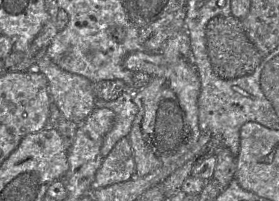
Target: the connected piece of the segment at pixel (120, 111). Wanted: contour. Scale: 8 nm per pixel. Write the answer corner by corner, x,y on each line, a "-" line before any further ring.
124,91
113,101
95,99
95,108
109,108
115,114
113,127
105,135
101,147
103,158
109,155
117,141
128,137
132,129
133,121
138,113
138,108
132,100
133,95
129,91

